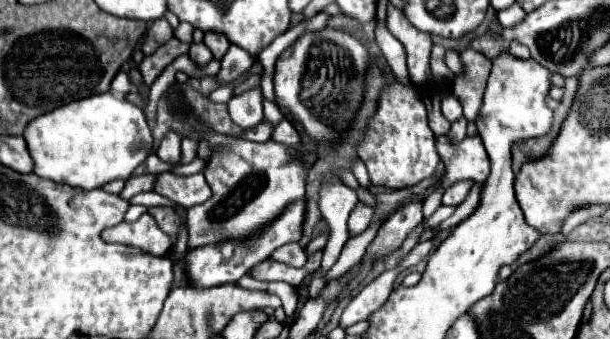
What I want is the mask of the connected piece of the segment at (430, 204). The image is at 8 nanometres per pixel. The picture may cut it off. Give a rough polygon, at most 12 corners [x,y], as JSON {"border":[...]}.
{"border":[[438,187],[424,199],[426,219],[440,207],[444,189]]}

